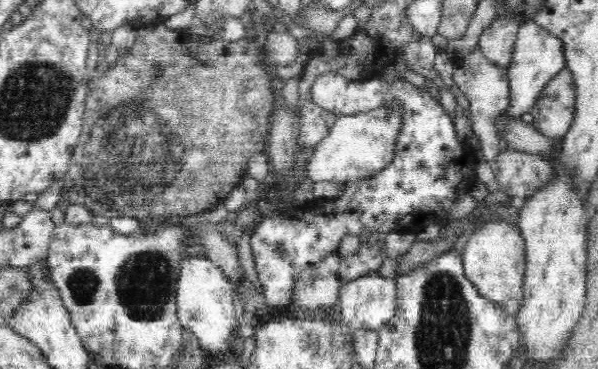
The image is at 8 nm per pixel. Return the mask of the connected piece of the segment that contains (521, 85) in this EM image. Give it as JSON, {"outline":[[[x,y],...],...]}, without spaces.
{"outline":[[[535,21],[521,24],[517,33],[512,61],[508,66],[511,106],[501,114],[505,119],[519,119],[525,112],[530,112],[545,85],[566,64],[563,43]]]}

